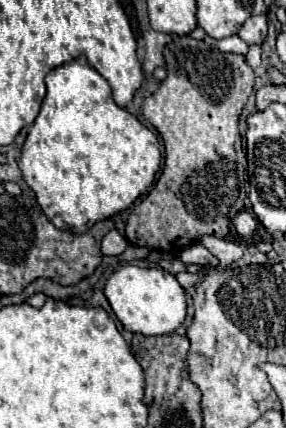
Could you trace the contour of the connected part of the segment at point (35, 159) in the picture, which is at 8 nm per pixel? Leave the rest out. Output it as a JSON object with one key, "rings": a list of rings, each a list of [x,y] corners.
{"rings":[[[84,57],[64,63],[46,75],[46,97],[24,141],[20,169],[46,217],[64,231],[86,233],[94,223],[128,209],[152,183],[160,169],[158,137],[112,99],[108,81]]]}

